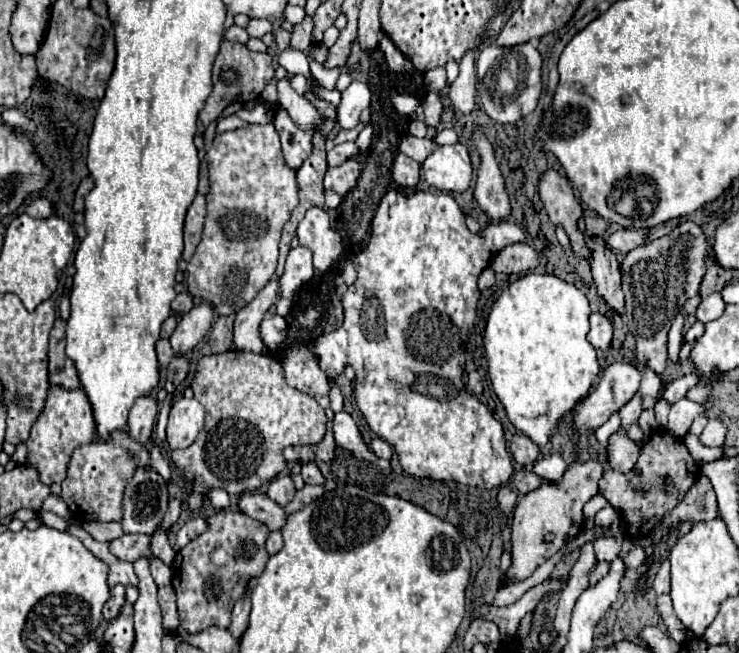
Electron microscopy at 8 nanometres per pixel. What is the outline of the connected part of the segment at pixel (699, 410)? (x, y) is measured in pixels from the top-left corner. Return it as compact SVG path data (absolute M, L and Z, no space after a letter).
M684 397L672 404L668 415L667 431L674 437L683 438L688 433L694 419L704 412L705 409L700 404Z

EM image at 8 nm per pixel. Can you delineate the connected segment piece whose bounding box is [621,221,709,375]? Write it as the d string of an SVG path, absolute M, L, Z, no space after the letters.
M681 221L677 231L657 243L645 243L627 253L621 263L625 317L631 335L635 337L635 357L639 363L651 367L657 375L667 365L667 333L683 303L699 293L705 277L707 239L701 227L693 221Z

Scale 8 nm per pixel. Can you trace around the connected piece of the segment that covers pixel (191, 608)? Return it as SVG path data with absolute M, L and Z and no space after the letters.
M221 509L207 523L209 531L181 549L173 563L173 589L177 593L181 629L187 633L199 633L211 625L227 629L233 605L245 595L247 583L263 573L269 559L265 551L269 529L263 523L231 509Z

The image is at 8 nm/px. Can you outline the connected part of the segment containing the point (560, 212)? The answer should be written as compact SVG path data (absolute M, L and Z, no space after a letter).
M555 169L547 171L539 183L539 195L549 219L567 231L573 253L581 259L591 259L591 249L585 243L585 235L577 227L583 217L583 207L569 179L559 175Z

